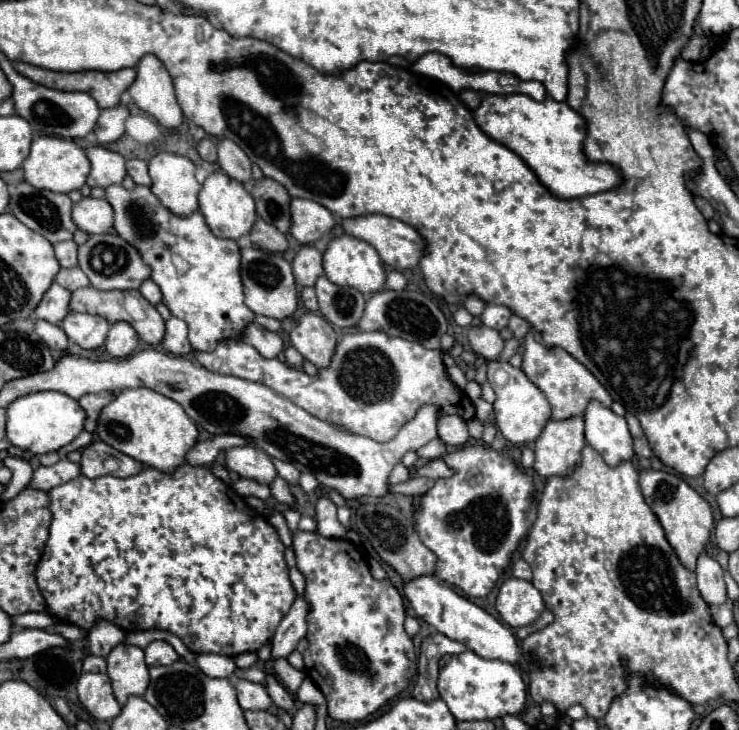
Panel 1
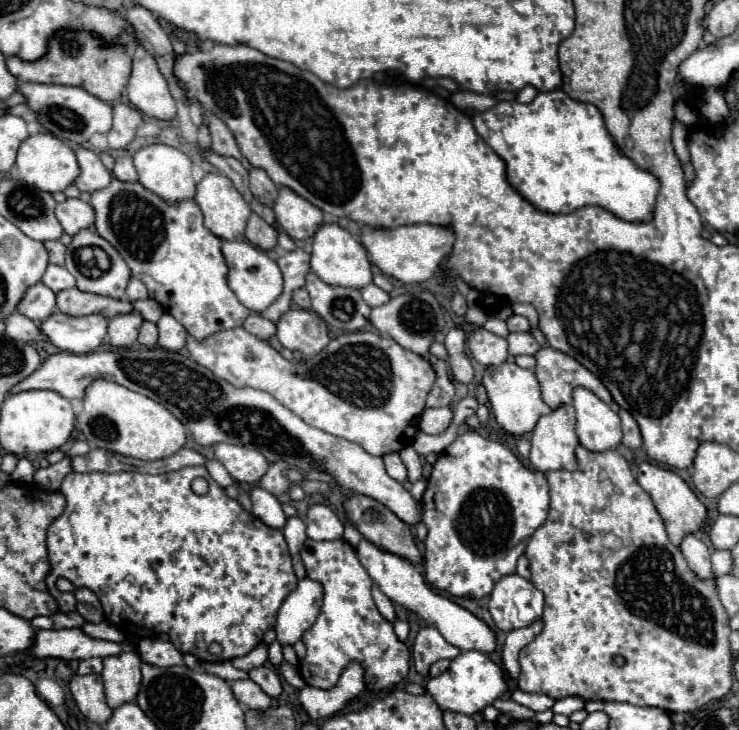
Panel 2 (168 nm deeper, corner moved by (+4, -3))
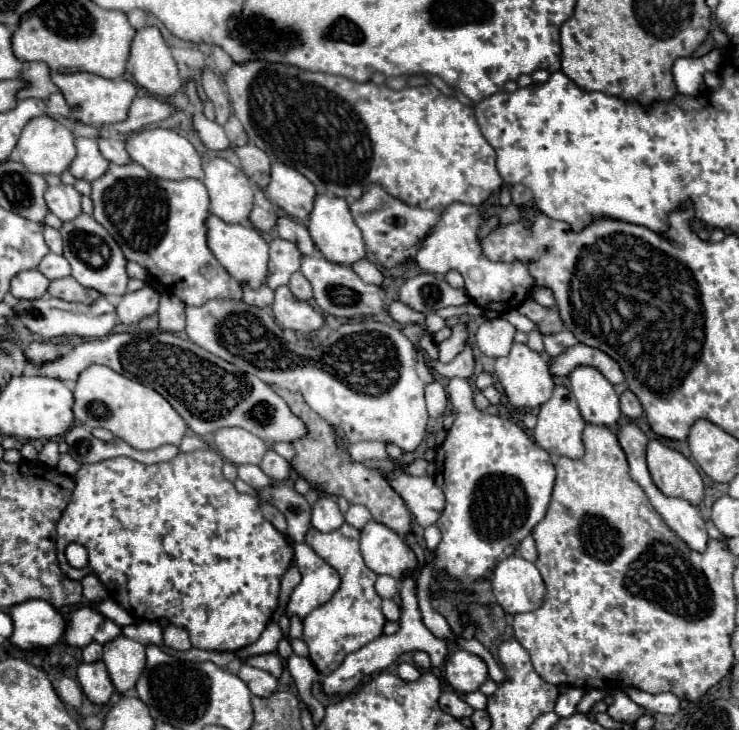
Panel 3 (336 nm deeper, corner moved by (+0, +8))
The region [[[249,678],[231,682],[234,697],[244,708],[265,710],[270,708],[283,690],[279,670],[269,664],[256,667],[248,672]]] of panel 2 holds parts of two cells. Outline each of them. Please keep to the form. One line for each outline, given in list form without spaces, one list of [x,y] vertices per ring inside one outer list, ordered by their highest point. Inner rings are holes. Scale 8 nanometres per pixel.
[[[268,663],[262,665],[262,667],[251,669],[248,675],[249,679],[257,683],[266,695],[273,698],[274,702],[278,701],[277,697],[280,693],[285,693],[281,684],[279,670],[275,670]]]
[[[249,678],[231,682],[231,690],[244,708],[260,711],[275,703],[273,698],[266,695],[260,686]]]

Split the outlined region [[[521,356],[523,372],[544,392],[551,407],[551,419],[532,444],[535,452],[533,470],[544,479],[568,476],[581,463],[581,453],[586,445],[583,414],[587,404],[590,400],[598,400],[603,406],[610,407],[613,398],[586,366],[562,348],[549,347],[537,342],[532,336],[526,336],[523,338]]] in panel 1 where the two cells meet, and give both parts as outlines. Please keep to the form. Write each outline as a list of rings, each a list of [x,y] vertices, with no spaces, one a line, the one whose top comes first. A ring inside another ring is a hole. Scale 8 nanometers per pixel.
[[[526,336],[523,338],[521,356],[523,372],[544,392],[550,403],[551,419],[566,420],[573,416],[583,416],[590,400],[598,400],[607,407],[613,404],[612,396],[596,376],[566,350],[557,346],[546,346],[534,340],[532,336]]]
[[[583,416],[566,420],[550,419],[532,444],[535,452],[533,470],[544,479],[568,476],[581,463],[584,445]]]

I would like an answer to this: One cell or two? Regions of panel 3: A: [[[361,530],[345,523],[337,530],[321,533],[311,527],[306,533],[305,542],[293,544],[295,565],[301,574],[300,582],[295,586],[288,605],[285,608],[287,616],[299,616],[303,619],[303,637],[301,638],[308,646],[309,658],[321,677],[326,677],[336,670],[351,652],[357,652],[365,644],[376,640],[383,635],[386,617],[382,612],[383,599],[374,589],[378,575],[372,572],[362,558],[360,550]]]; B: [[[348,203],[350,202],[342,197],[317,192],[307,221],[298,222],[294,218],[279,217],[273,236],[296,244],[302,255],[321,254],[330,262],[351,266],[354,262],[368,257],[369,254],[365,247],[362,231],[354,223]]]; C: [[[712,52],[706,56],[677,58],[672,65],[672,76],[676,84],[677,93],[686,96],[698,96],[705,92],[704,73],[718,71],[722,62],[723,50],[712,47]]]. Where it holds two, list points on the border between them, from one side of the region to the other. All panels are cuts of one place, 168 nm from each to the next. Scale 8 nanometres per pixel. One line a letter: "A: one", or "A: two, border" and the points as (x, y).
A: two, border (304, 543), (335, 569), (340, 584), (324, 603), (314, 607), (302, 618)
B: two, border (305, 222), (306, 230), (318, 253)
C: one

